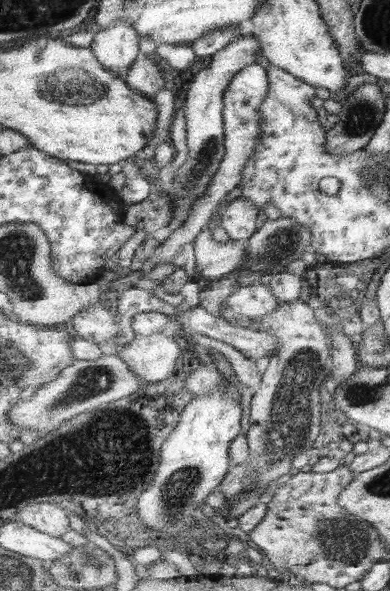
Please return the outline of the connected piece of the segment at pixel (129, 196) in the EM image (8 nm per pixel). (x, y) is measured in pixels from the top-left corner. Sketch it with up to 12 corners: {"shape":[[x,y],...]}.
{"shape":[[138,158],[122,166],[126,179],[118,197],[140,205],[153,193],[153,183],[140,173]]}

